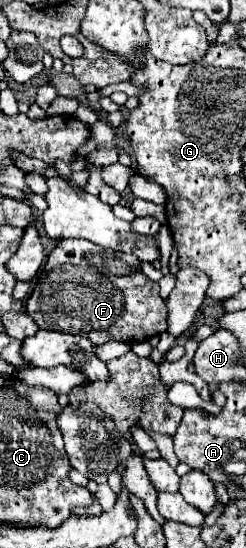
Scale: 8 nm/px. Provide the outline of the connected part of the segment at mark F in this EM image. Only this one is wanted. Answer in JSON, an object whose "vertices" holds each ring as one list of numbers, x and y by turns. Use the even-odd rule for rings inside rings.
{"vertices":[[73,238,59,242,51,250,25,302,25,312,43,330,81,334,93,344,107,340,143,342,167,328,167,306,159,296,159,284,143,274,137,256,101,250,93,242]]}

